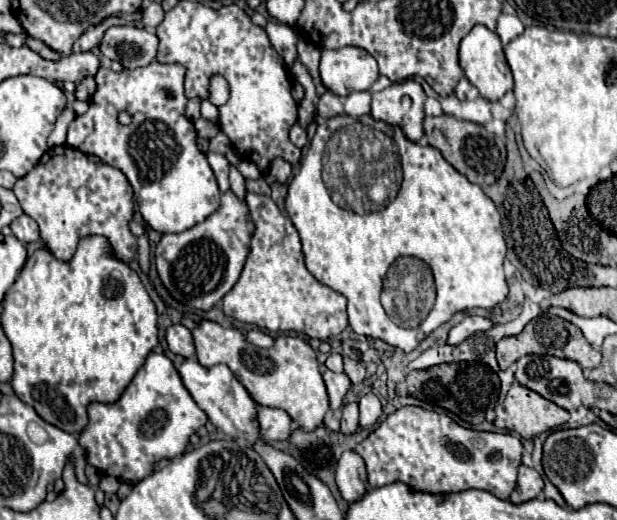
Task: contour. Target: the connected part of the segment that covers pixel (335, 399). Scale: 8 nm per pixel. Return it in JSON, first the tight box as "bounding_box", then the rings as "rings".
{"bounding_box":[320,364,350,410],"rings":[[[324,364],[320,366],[320,374],[324,378],[324,384],[328,388],[328,402],[330,402],[330,408],[332,410],[338,410],[342,408],[344,404],[344,396],[350,388],[350,380],[346,374],[336,374],[332,370],[328,370]]]}

